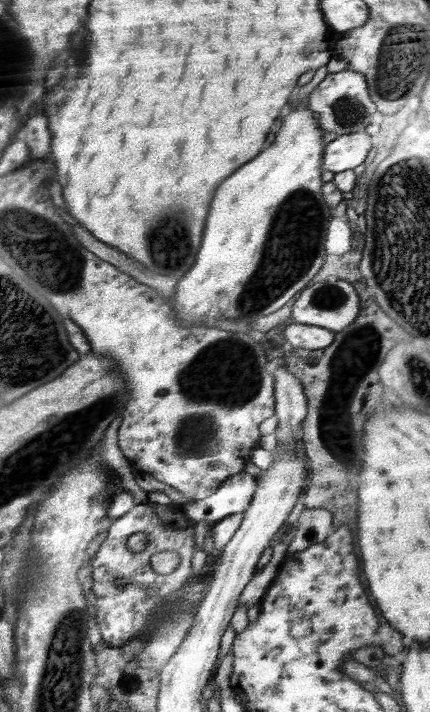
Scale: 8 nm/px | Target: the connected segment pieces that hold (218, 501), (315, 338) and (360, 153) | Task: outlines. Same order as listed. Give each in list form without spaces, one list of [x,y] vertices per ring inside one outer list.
[[[238,472],[226,478],[213,494],[197,501],[184,501],[185,516],[198,523],[208,522],[211,525],[237,512],[244,512],[257,490],[255,476]]]
[[[290,323],[283,328],[286,347],[318,350],[334,342],[335,332],[313,324]]]
[[[365,130],[336,137],[324,147],[322,170],[334,173],[353,170],[368,161],[368,153],[373,144],[371,136]]]

